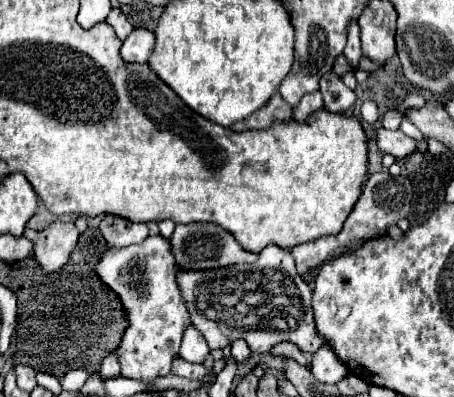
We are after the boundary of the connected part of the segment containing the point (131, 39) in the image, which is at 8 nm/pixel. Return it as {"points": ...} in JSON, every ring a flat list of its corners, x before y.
{"points":[[134,28,132,34,122,42,120,56,124,58,124,62,144,64,152,54,152,46,154,46,154,34,146,28]]}

